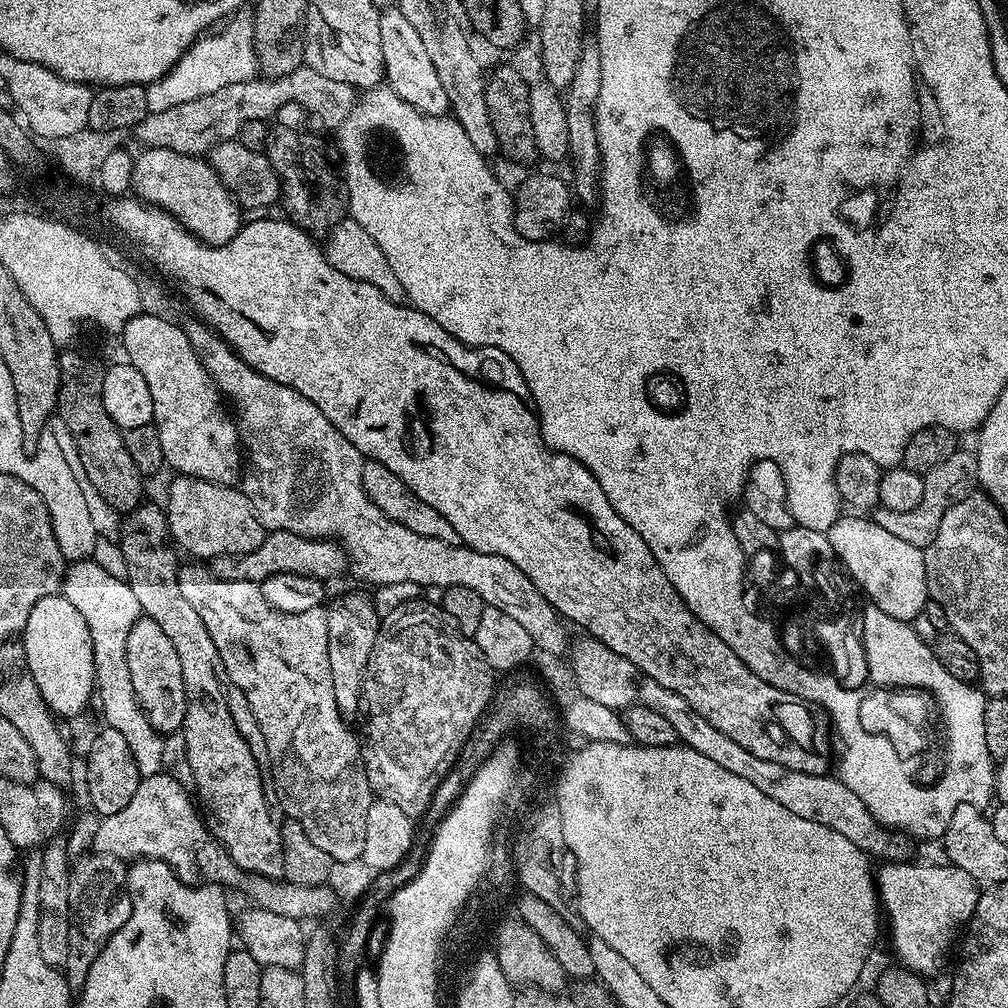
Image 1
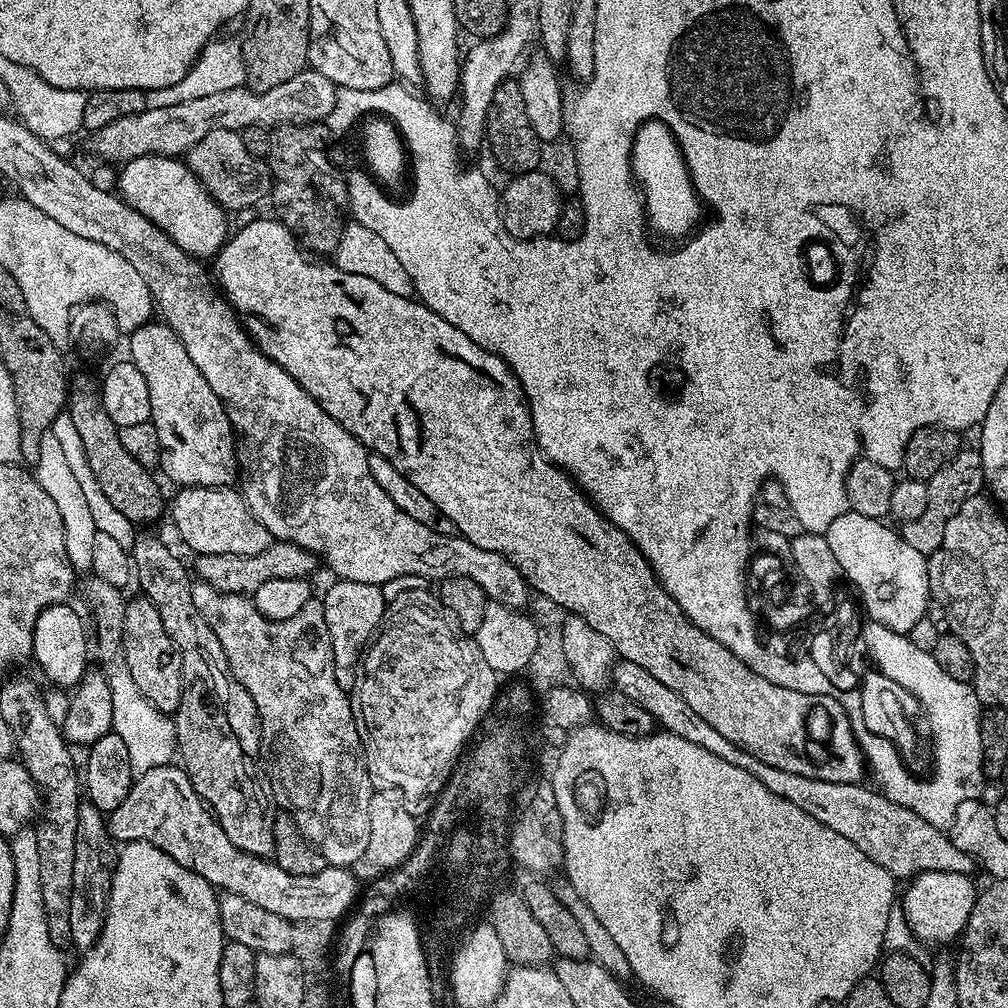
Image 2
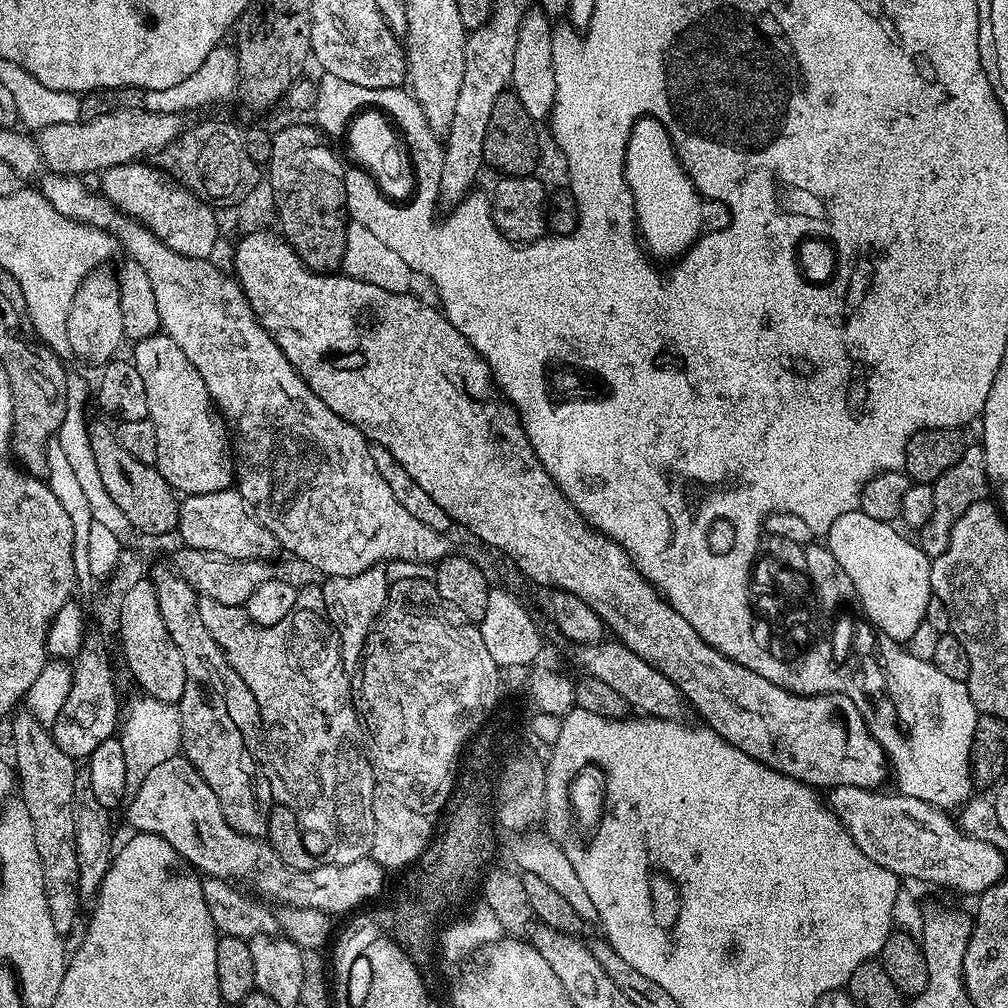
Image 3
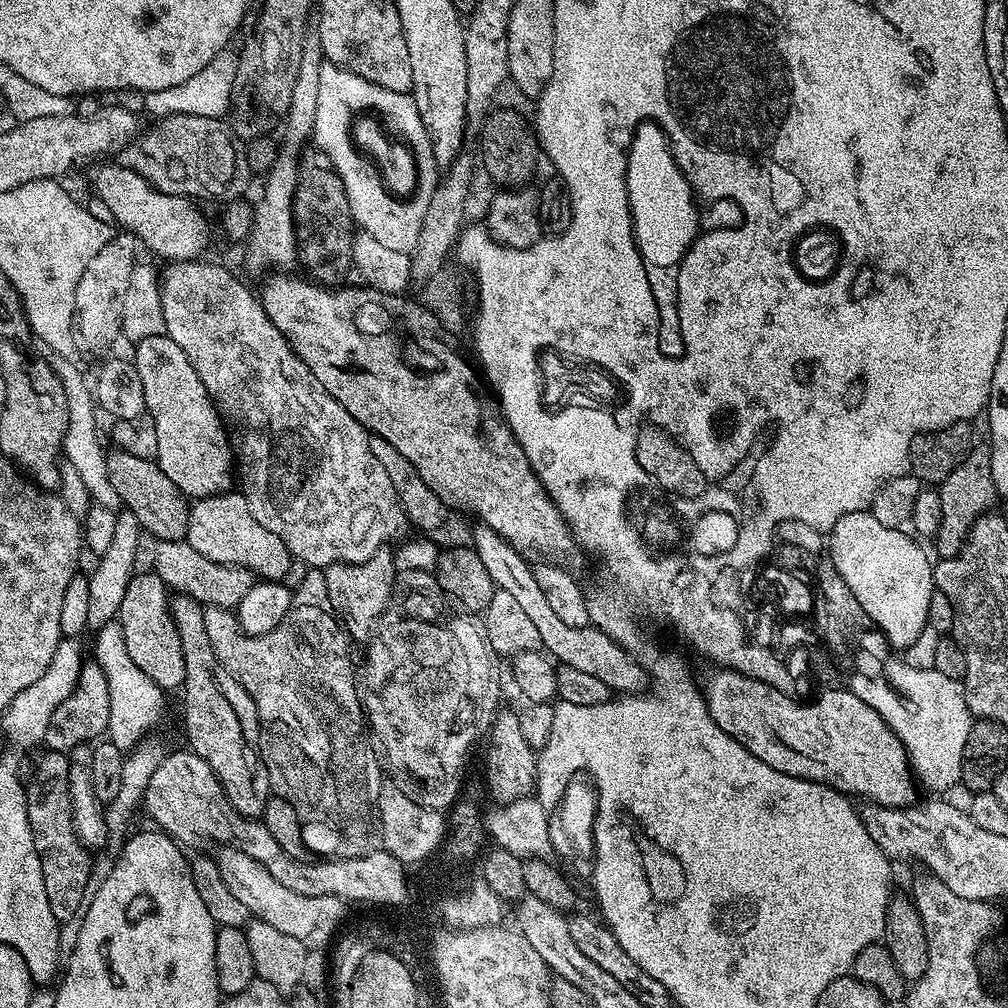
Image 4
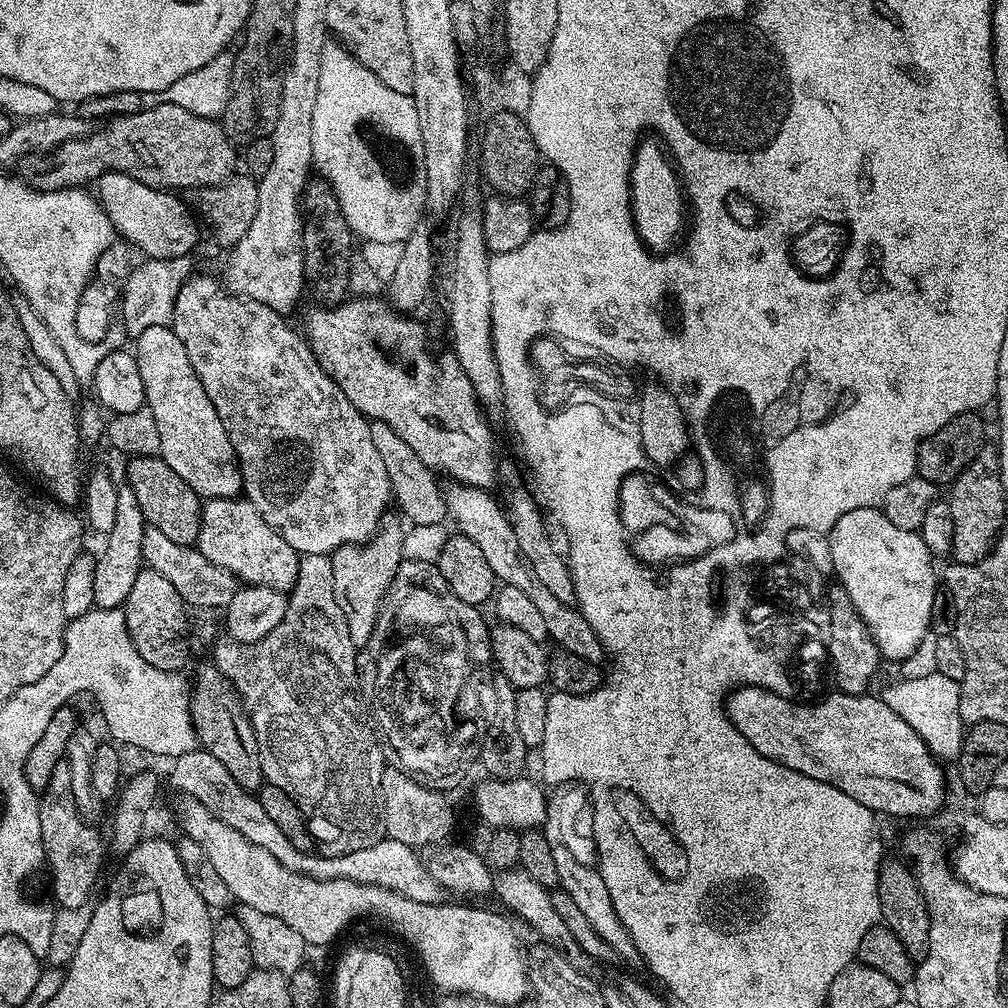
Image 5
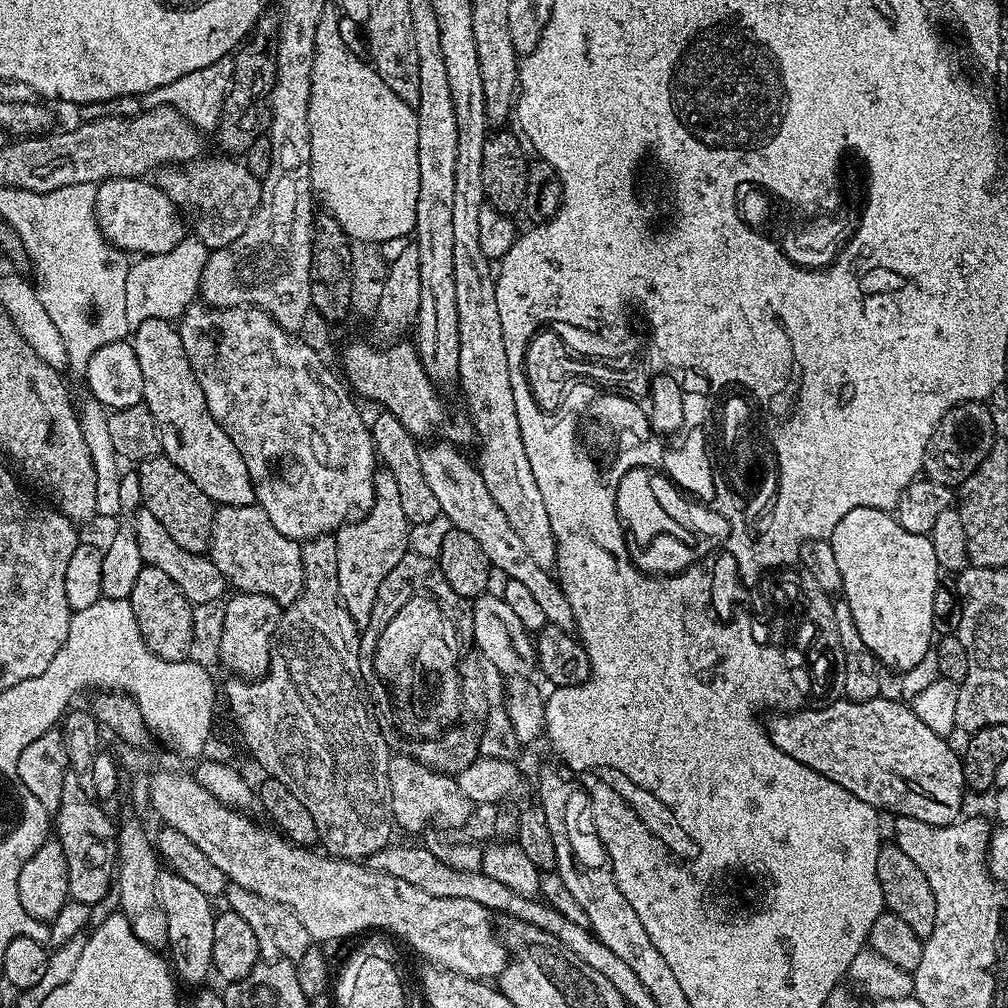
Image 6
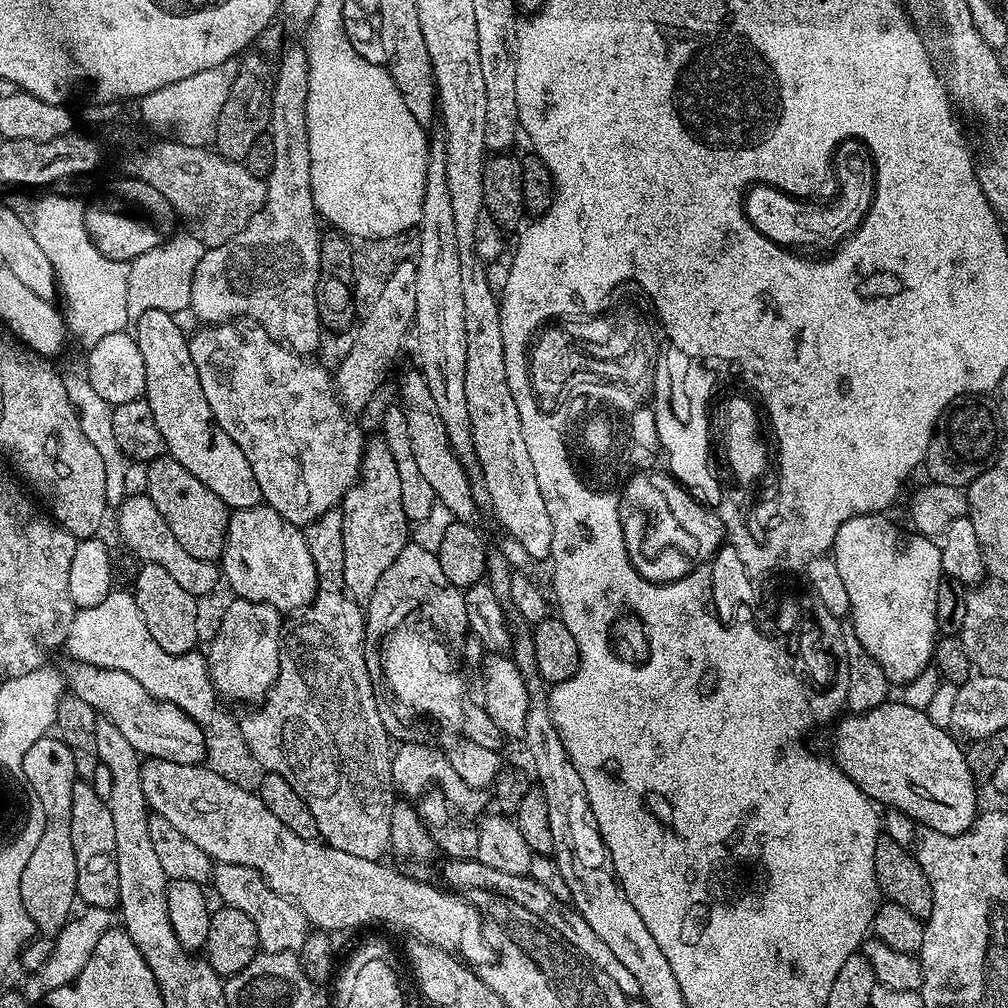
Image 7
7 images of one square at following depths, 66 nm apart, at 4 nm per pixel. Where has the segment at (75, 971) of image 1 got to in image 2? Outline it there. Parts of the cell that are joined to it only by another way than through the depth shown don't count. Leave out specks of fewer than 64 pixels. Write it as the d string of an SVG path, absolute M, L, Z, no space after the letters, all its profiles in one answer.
M87 802L81 803L78 810L78 830L74 842L74 890L70 898L70 944L71 947L87 950L96 944L104 925L104 915L108 912L108 895L112 889L112 879L116 869L117 845L108 832L105 813Z

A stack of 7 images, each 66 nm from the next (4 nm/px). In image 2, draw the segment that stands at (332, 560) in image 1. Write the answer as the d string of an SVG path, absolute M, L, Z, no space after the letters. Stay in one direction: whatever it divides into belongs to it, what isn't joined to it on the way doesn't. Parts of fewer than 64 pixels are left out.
M276 540L269 548L262 550L262 554L199 554L195 560L194 576L199 583L214 586L214 590L219 592L247 597L251 597L258 590L258 586L274 582L274 578L303 580L311 577L316 564L318 568L318 558L314 553L297 544L287 544L285 540Z

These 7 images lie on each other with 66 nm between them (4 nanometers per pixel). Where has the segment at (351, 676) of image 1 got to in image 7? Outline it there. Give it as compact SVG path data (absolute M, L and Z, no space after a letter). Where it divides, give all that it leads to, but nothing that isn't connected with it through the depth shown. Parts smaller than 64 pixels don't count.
M383 435L369 439L364 446L360 463L360 478L352 489L344 495L342 501L344 525L342 526L342 578L346 578L346 590L358 602L366 602L374 593L374 588L382 574L389 569L398 554L410 543L410 522L406 510L402 510L402 481L398 479L398 466L394 463L394 454L390 454L388 443Z

